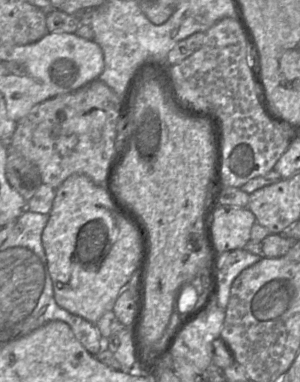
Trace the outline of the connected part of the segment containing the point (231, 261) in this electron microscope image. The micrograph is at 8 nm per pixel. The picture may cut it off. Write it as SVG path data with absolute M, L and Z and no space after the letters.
M237 249L231 252L221 252L218 261L218 294L217 304L226 309L230 297L232 283L236 277L246 268L257 263L262 257L248 252L245 249Z

